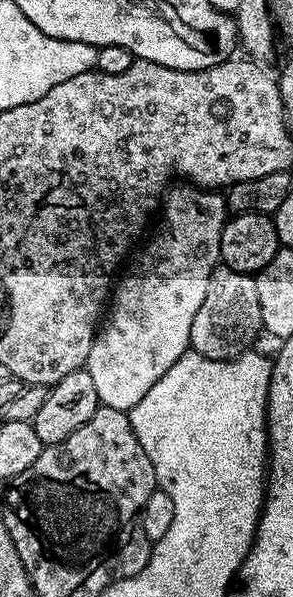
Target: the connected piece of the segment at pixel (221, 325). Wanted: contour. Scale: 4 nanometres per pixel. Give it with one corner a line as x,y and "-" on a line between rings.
218,265
210,274
204,300
192,320
189,349
212,360
239,358
255,345
258,334
262,333
260,299
256,292
254,275

